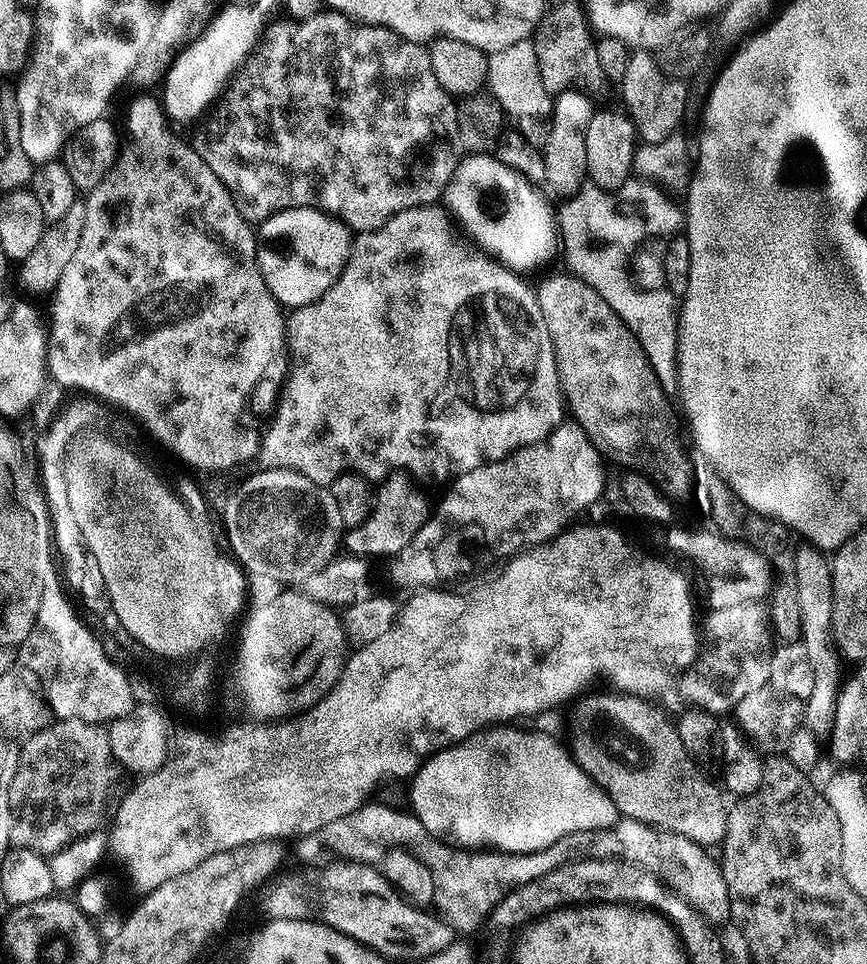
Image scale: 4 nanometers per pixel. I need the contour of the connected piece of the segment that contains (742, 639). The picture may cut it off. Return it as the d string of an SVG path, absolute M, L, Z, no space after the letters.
M758 602L739 604L713 609L706 620L706 646L700 656L700 662L690 671L683 674L678 682L681 698L699 711L720 716L722 712L731 713L742 698L750 693L763 691L772 674L772 644L774 636L770 631L769 611Z

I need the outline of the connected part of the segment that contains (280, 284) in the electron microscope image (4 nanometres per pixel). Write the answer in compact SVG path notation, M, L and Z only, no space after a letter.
M318 208L276 212L258 228L258 259L266 286L285 309L305 308L327 294L340 277L350 251L350 232Z

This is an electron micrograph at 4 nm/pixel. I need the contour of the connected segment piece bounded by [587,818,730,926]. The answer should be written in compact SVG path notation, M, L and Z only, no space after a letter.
M620 818L611 828L595 833L589 840L592 840L588 844L589 857L614 860L633 869L649 872L712 926L729 919L728 887L723 880L721 865L715 859L712 861L707 856L709 853L690 838L660 831L642 821Z

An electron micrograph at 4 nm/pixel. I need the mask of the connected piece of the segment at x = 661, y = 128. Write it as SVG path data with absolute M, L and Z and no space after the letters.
M636 50L629 55L626 74L619 85L624 95L623 111L632 119L636 135L643 143L653 144L677 135L680 119L684 116L684 107L688 104L688 88L683 79L673 79L667 71L656 65L651 51Z

